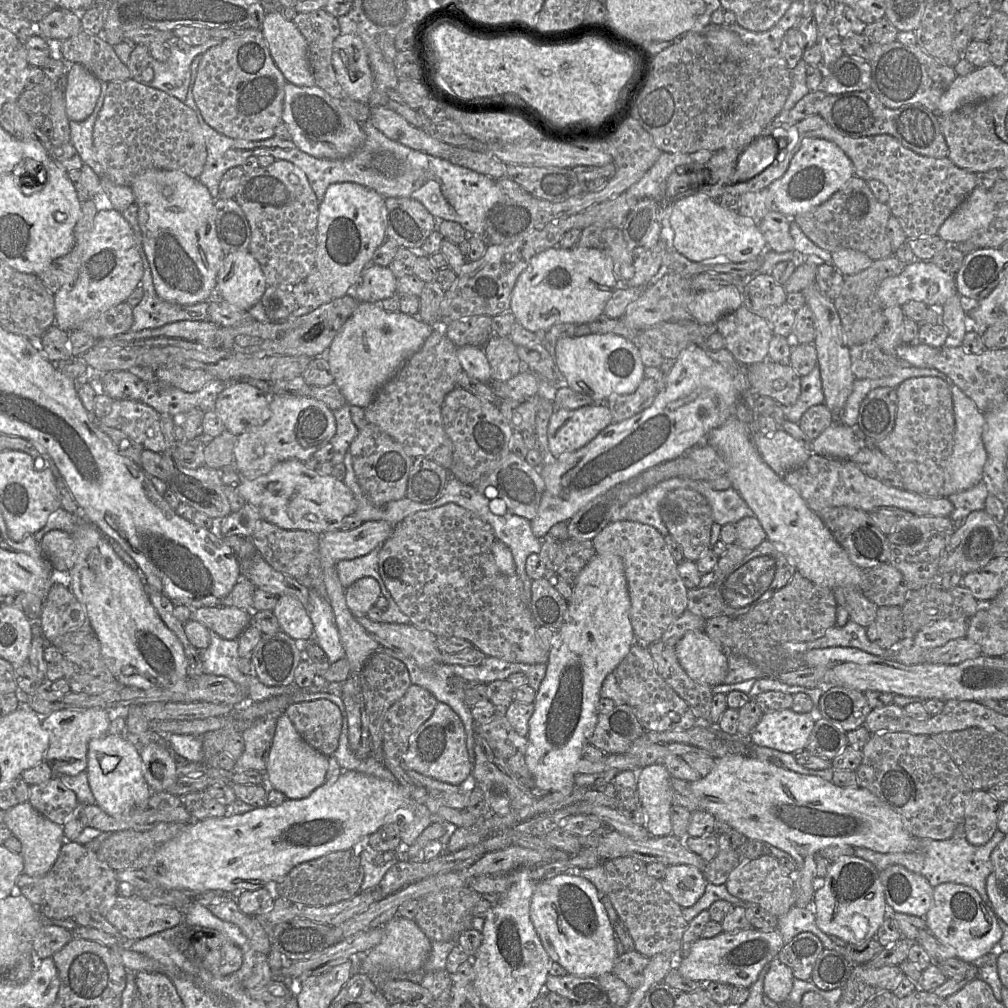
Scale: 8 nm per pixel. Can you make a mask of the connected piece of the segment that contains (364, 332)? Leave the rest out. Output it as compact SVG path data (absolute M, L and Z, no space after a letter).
M359 302L325 354L334 384L339 387L347 403L366 408L377 391L420 350L435 328L439 327L430 326L417 316L399 311L388 312L376 303Z

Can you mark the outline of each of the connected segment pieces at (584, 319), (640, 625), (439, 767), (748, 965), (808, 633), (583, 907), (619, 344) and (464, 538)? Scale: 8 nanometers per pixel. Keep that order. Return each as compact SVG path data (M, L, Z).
M556 246L533 256L528 266L518 276L511 294L510 311L519 324L535 333L547 331L551 326L560 323L588 324L604 313L605 305L615 289L612 260L598 247L574 246L564 249Z
M614 521L593 540L597 555L619 556L624 564L630 598L630 621L635 641L649 648L661 639L668 626L687 611L688 589L677 572L675 562L662 536L654 527L635 521Z
M439 702L432 716L410 738L408 750L403 756L403 767L405 771L413 770L452 785L462 784L472 773L465 727L449 705Z
M754 928L734 932L722 932L710 938L699 938L687 954L676 961L676 969L685 978L701 982L718 982L731 986L750 988L758 979L762 969L775 959L783 947L778 930L763 932Z
M798 571L784 587L773 594L770 601L772 612L767 625L771 637L778 643L813 641L836 625L837 603L833 590L813 583Z
M561 873L540 882L531 898L530 919L550 959L561 965L568 974L598 978L602 974L613 973L618 958L614 929L601 902L601 894L589 880Z
M615 334L560 338L555 343L555 364L565 385L590 396L596 403L605 402L612 395L633 393L645 378L639 347Z
M449 503L439 508L419 511L398 523L392 535L383 543L383 547L378 556L379 574L400 610L410 618L410 623L417 628L430 631L436 637L457 637L468 640L472 643L473 647L478 648L485 656L499 658L512 663L547 664L549 651L539 646L536 636L537 625L532 617L530 607L527 604L527 598L521 579L517 574L508 576L501 573L495 563L492 546L496 540L493 529L488 523L457 504Z

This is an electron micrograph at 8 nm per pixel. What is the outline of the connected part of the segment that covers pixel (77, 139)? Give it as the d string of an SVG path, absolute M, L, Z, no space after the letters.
M93 112L84 121L70 120L70 142L76 148L84 163L88 164L100 177L103 176L102 166L96 158L93 130L99 112Z

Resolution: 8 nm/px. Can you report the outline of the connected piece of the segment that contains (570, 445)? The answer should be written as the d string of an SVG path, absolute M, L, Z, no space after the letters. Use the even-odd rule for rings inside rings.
M605 403L586 405L577 409L555 408L548 425L548 447L558 460L571 454L613 423Z

